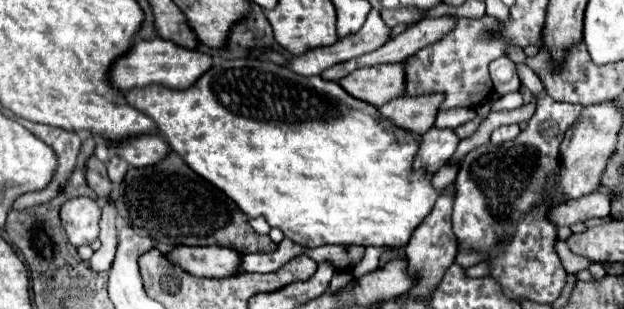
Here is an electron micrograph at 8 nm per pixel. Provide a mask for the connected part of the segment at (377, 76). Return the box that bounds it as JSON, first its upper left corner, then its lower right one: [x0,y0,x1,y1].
[340,64,406,106]

